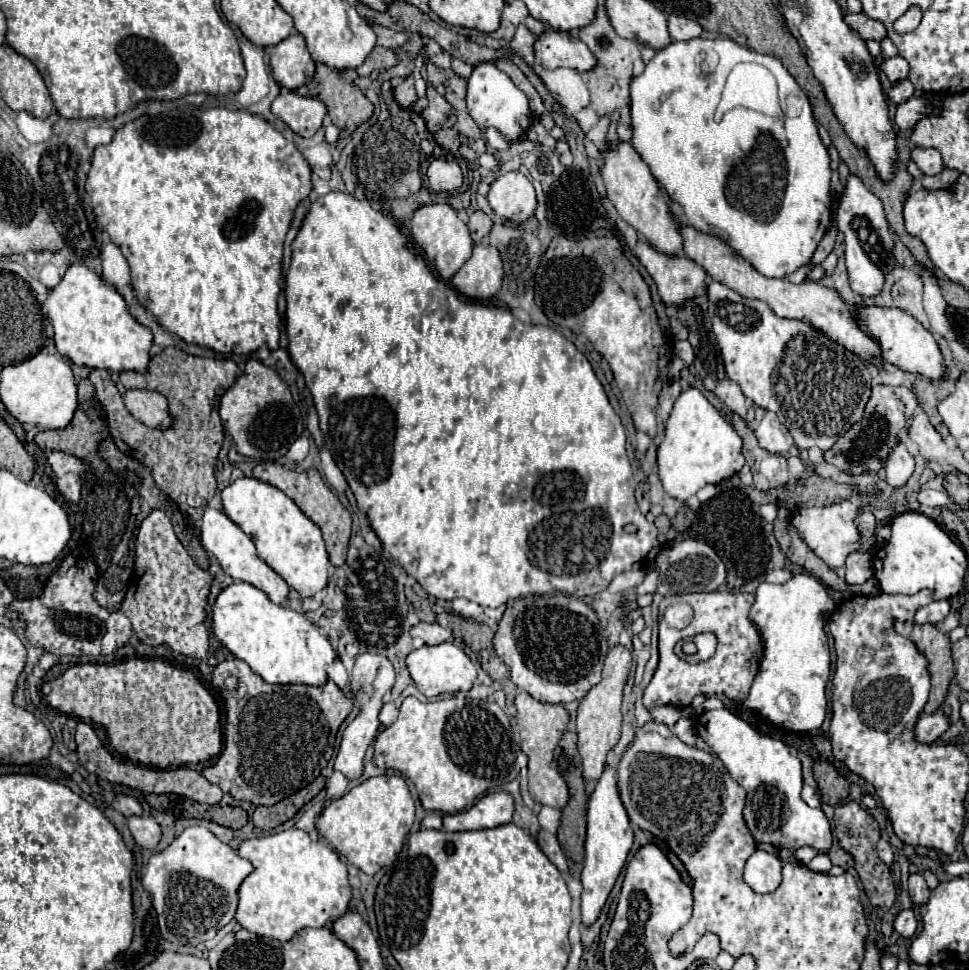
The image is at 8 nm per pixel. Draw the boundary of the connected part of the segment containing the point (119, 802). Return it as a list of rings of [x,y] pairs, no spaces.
[[[119,795],[119,799],[113,799],[113,809],[119,811],[119,813],[123,813],[125,817],[143,815],[141,803],[135,797],[129,797],[129,795]]]

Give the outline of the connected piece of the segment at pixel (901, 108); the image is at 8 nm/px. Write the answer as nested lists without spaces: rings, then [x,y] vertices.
[[[913,95],[905,103],[899,103],[895,107],[895,125],[899,129],[915,127],[915,119],[919,119],[919,115],[923,115],[923,107],[927,107],[927,103],[923,103],[921,95]]]

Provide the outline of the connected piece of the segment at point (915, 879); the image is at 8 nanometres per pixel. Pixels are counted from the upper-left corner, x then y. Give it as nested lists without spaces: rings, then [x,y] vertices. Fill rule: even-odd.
[[[911,873],[911,875],[909,875],[909,893],[911,893],[911,901],[913,901],[915,905],[927,903],[929,887],[927,887],[925,879],[923,879],[919,873]]]

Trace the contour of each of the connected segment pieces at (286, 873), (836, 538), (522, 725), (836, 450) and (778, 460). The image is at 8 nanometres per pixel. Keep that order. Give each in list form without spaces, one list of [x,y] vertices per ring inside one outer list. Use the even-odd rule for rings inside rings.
[[[293,827],[265,837],[251,837],[239,845],[237,853],[253,865],[253,871],[237,891],[239,905],[235,919],[243,929],[287,941],[295,931],[303,927],[325,927],[335,915],[347,911],[351,887],[345,863],[325,843],[311,841],[305,831]]]
[[[844,501],[844,504],[831,505],[831,507],[803,507],[793,513],[791,525],[799,531],[799,537],[807,543],[807,547],[821,557],[831,569],[843,567],[847,555],[859,549],[859,531],[855,527],[855,517],[861,511],[859,505]]]
[[[523,691],[517,693],[515,707],[517,707],[517,723],[519,723],[519,735],[521,735],[521,751],[529,759],[531,797],[541,805],[549,805],[553,809],[563,809],[569,801],[569,789],[557,769],[557,763],[553,759],[553,751],[565,731],[565,725],[569,723],[569,713],[563,705],[539,703],[537,699],[533,699],[531,695],[527,695]]]
[[[875,385],[871,399],[865,407],[865,415],[859,423],[855,423],[831,451],[825,453],[825,459],[831,461],[839,471],[857,475],[861,471],[877,471],[883,467],[883,459],[887,459],[887,451],[891,451],[891,443],[895,443],[897,433],[907,429],[911,415],[917,407],[917,397],[907,387],[889,387],[889,385]]]
[[[737,413],[731,415],[731,423],[737,429],[737,433],[743,437],[743,455],[747,459],[747,463],[751,465],[751,473],[755,479],[755,487],[757,489],[771,489],[771,487],[779,487],[785,485],[789,481],[789,473],[787,473],[787,459],[781,455],[773,455],[769,451],[765,451],[757,439],[755,433],[749,429],[747,421],[743,417],[739,417]]]

